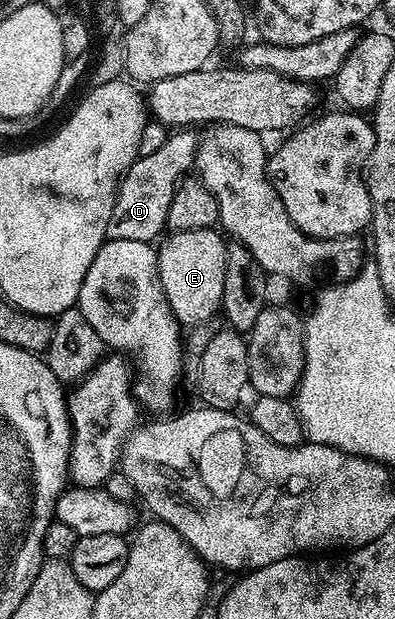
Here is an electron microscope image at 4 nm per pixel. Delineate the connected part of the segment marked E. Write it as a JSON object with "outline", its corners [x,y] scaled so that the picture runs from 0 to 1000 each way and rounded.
{"outline":[[[544,368],[433,375],[400,396],[408,462],[456,525],[516,523],[522,517],[547,515],[549,506],[562,499],[575,396],[577,389]]]}

